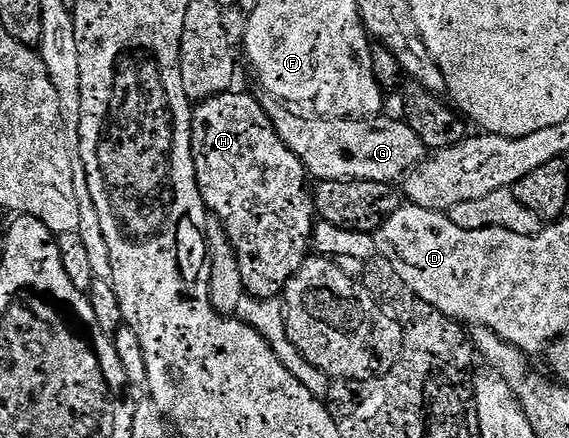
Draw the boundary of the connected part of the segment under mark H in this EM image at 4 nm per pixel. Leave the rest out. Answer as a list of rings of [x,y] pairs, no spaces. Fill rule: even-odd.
[[[235,93],[218,94],[212,98],[205,99],[205,101],[198,103],[194,107],[191,116],[191,155],[193,156],[193,164],[195,165],[195,175],[197,176],[197,184],[199,185],[201,196],[204,198],[204,204],[206,204],[208,211],[214,217],[216,214],[227,226],[226,241],[235,250],[236,258],[240,262],[241,276],[244,280],[246,293],[252,298],[278,299],[282,295],[283,287],[287,285],[288,280],[299,271],[301,264],[309,256],[309,247],[312,245],[312,237],[316,232],[317,223],[315,199],[309,186],[307,190],[307,182],[309,183],[308,170],[278,136],[274,124],[270,120],[270,116],[267,115],[264,103],[259,103],[257,99],[250,98],[247,94]]]

